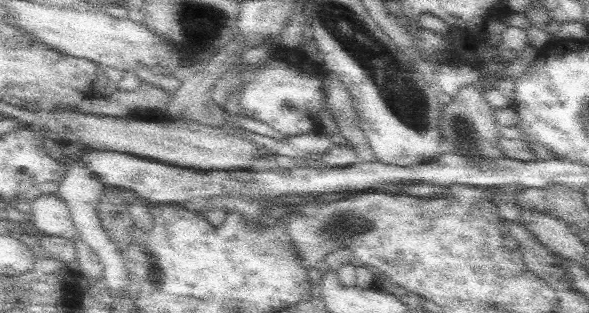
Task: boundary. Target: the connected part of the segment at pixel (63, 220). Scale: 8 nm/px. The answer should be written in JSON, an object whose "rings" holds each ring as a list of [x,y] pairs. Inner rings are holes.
{"rings":[[[57,193],[39,196],[32,202],[33,223],[40,232],[62,236],[74,242],[78,230],[66,201]]]}

